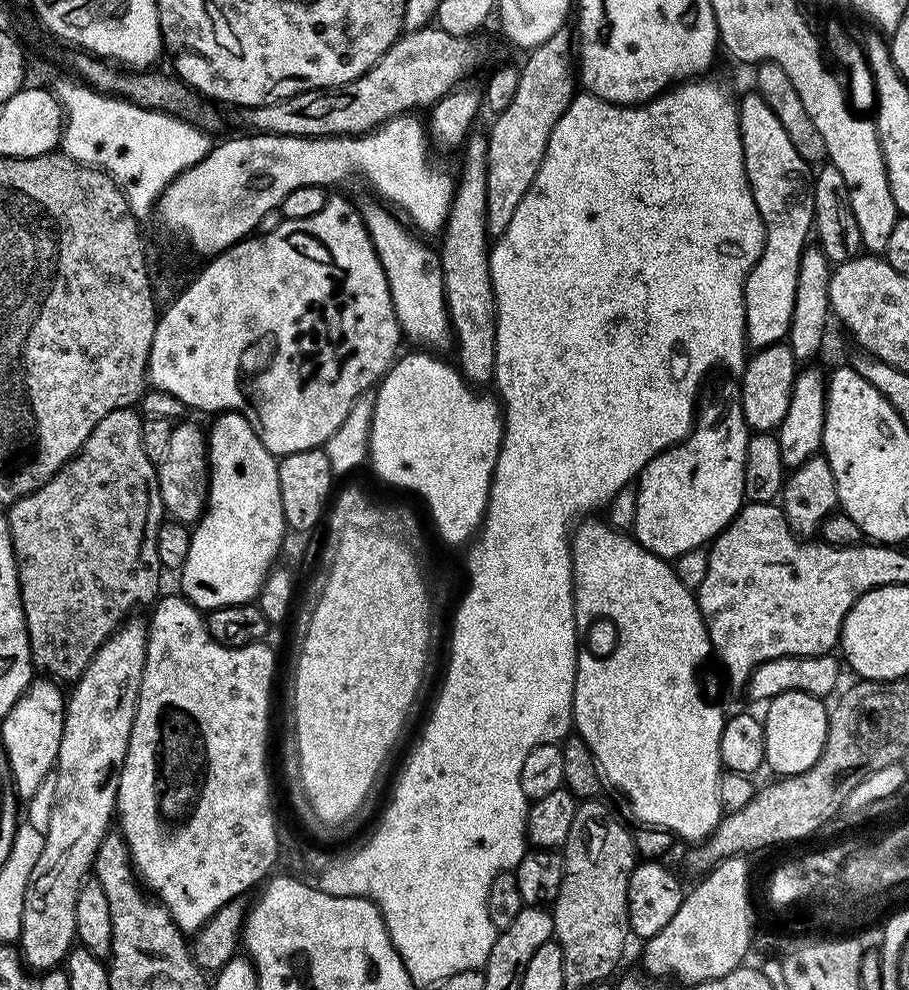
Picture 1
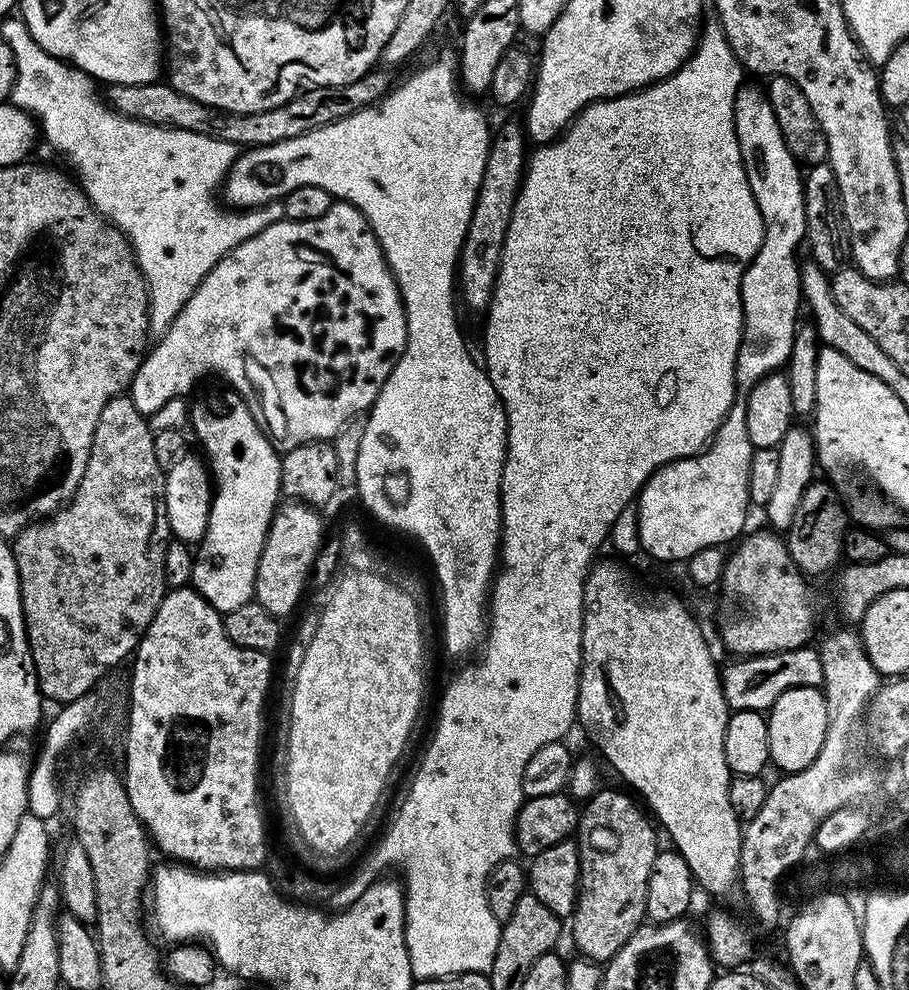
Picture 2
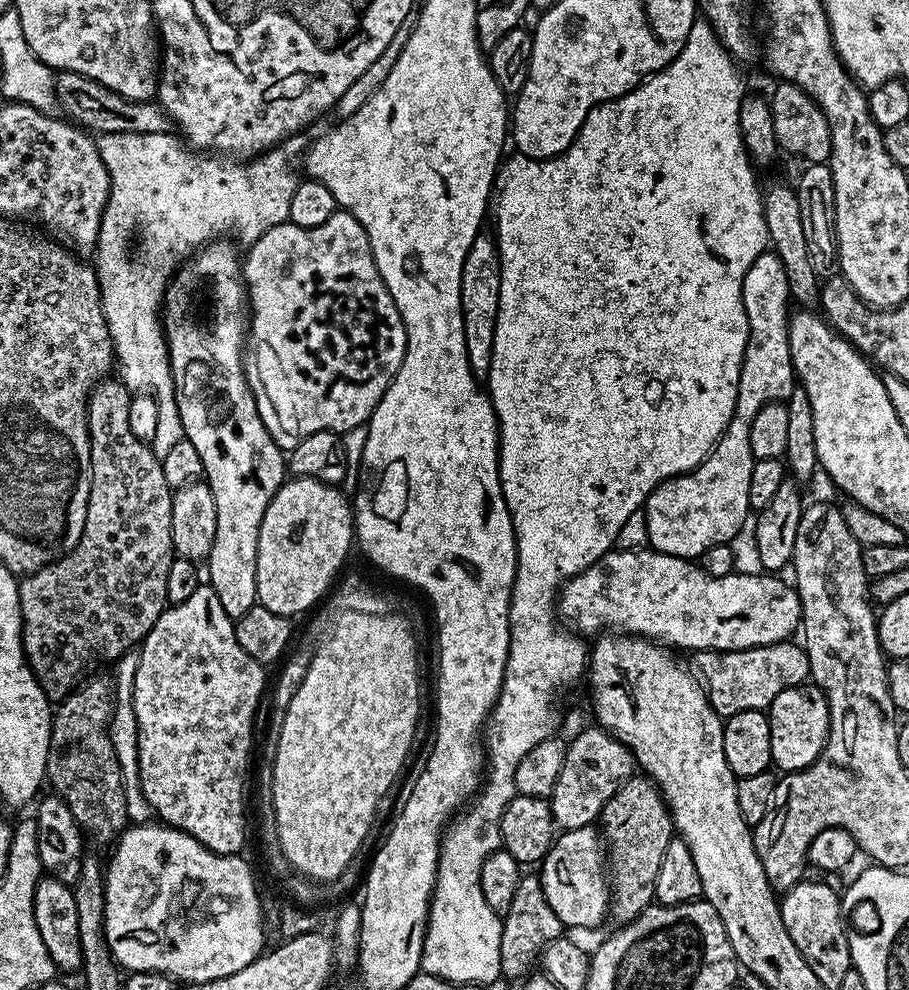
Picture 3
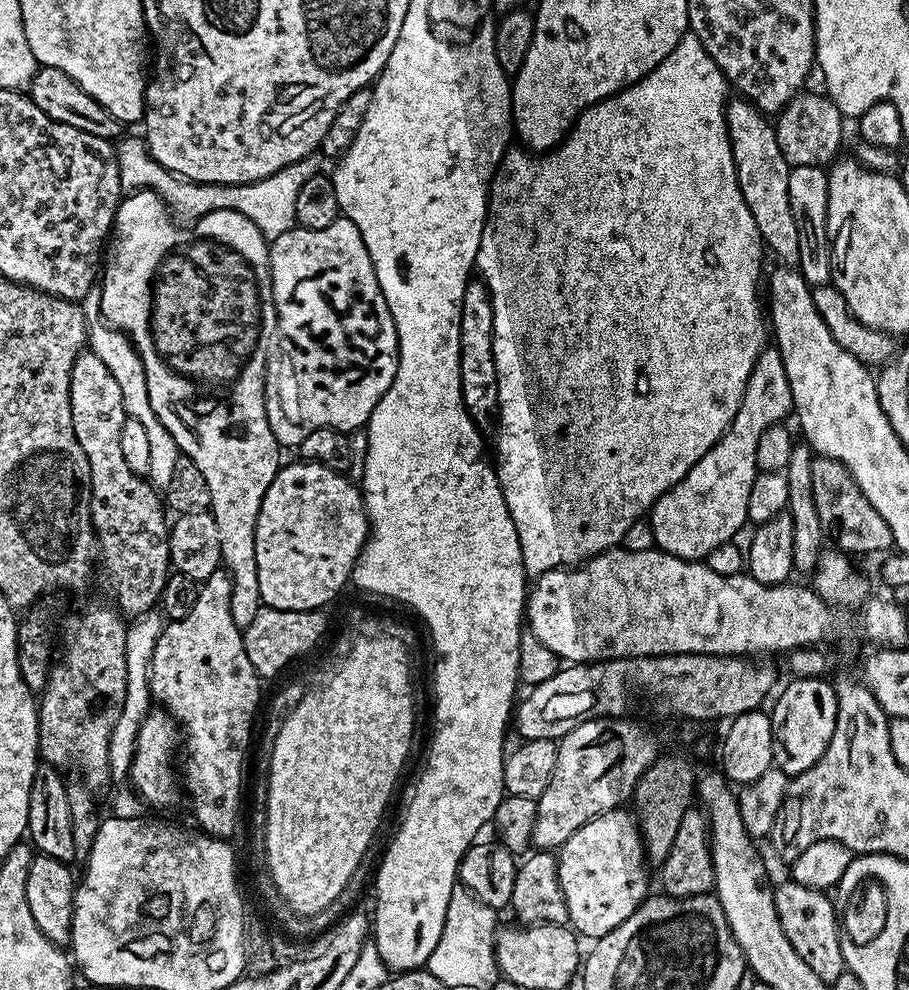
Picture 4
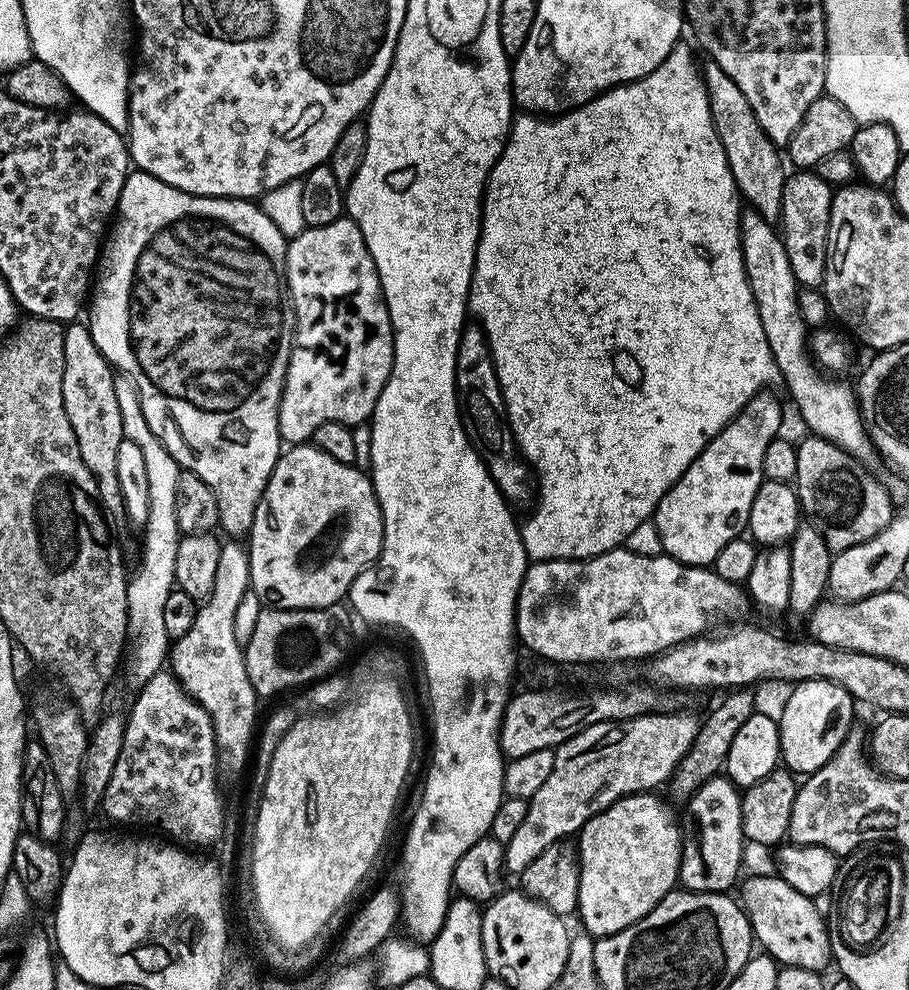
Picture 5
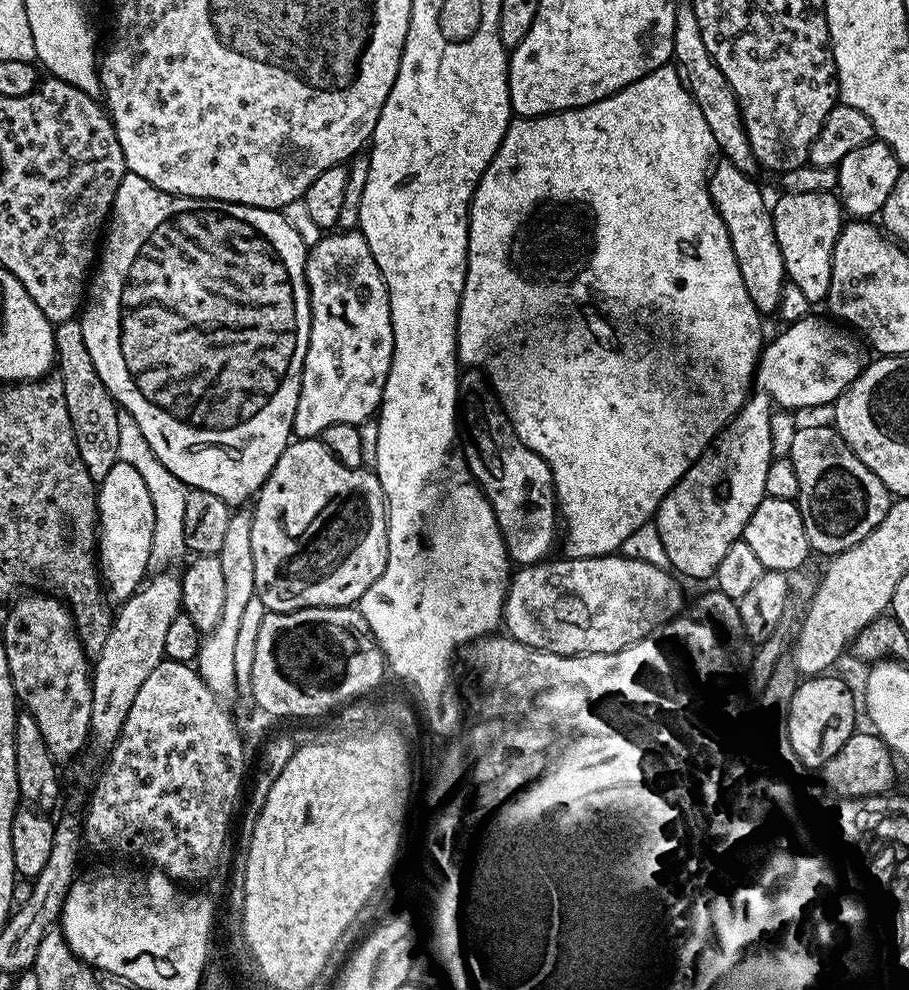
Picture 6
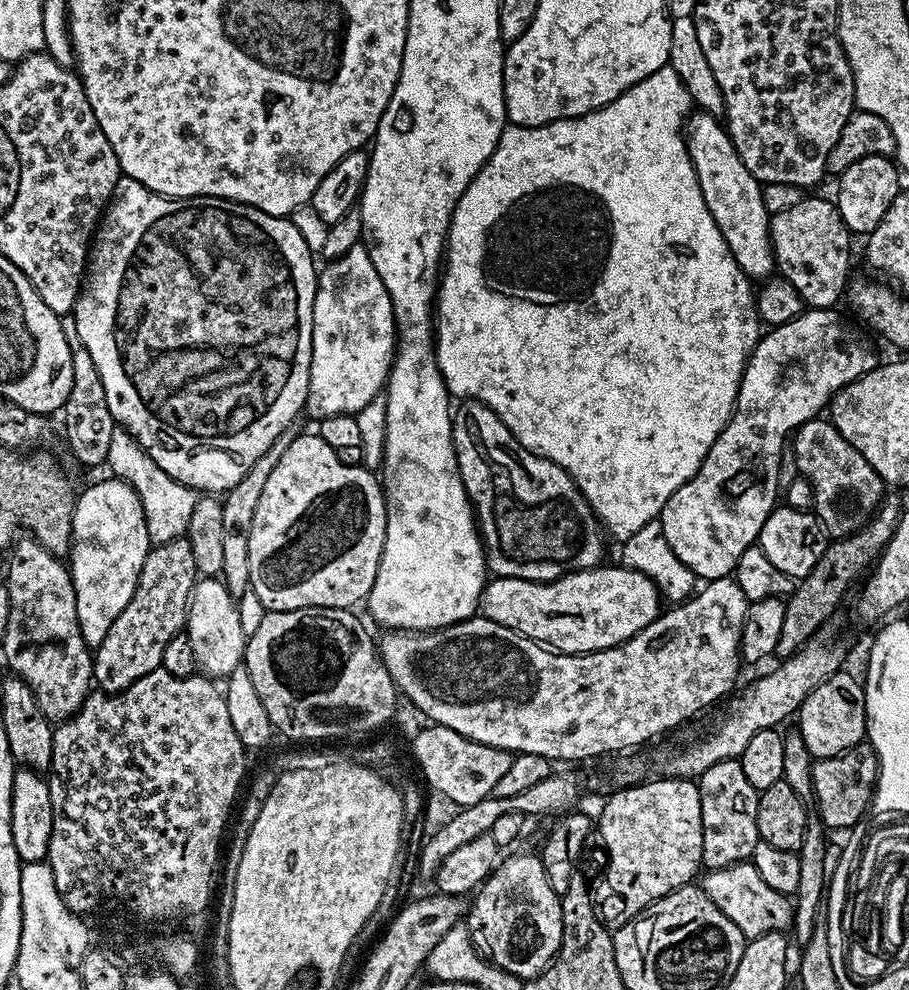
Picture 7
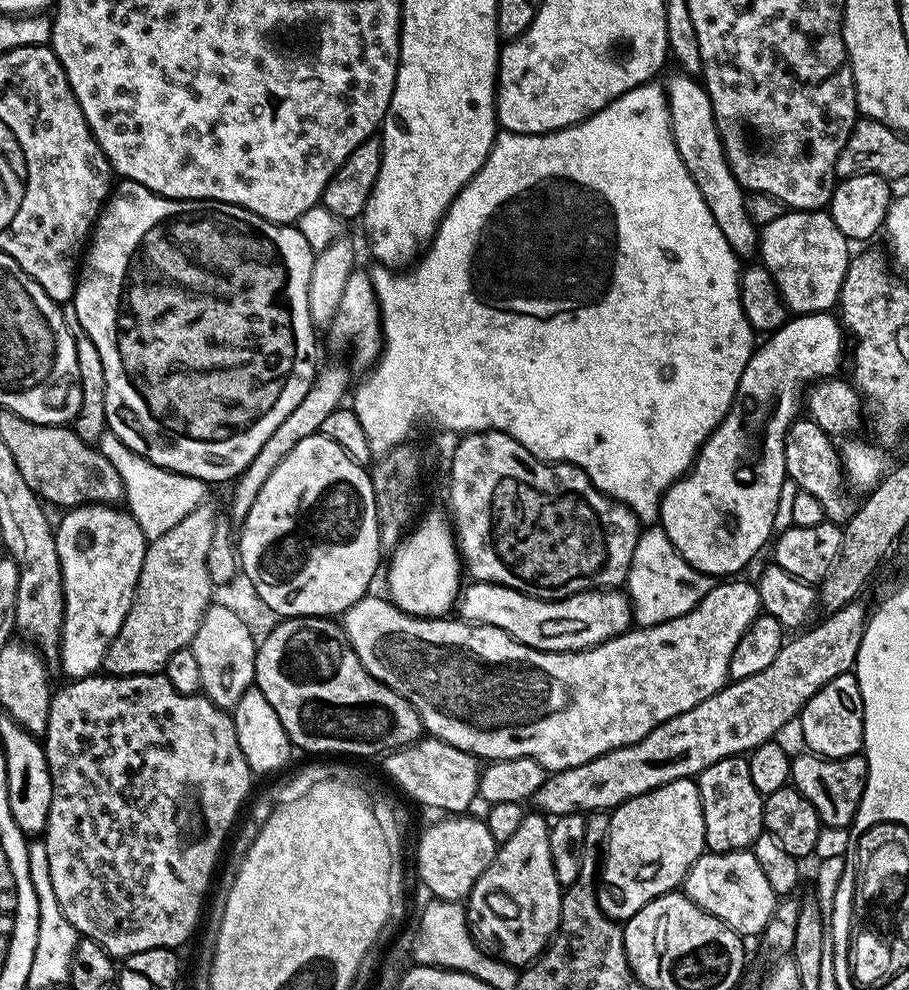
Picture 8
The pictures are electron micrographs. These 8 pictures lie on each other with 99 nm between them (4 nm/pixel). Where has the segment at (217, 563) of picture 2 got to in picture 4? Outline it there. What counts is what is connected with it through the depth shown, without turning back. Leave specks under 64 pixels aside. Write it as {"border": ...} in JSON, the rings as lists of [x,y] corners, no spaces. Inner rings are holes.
{"border":[[[136,190],[125,195],[116,208],[116,223],[112,225],[110,239],[106,244],[106,259],[102,264],[102,284],[104,288],[100,293],[100,312],[108,315],[113,325],[119,328],[125,336],[131,340],[132,345],[140,353],[140,361],[144,366],[144,373],[148,382],[150,404],[154,406],[154,412],[166,430],[174,438],[174,442],[180,447],[181,453],[190,457],[202,470],[206,482],[210,486],[210,498],[212,499],[210,511],[214,522],[218,522],[218,538],[222,546],[220,555],[223,567],[232,577],[232,593],[230,594],[230,614],[234,622],[243,630],[254,622],[254,614],[258,614],[261,608],[260,595],[258,594],[258,562],[254,562],[254,530],[258,522],[258,510],[262,506],[262,498],[274,482],[277,472],[282,467],[280,452],[282,445],[277,442],[275,434],[270,430],[270,422],[266,414],[266,406],[269,401],[264,397],[264,375],[269,375],[270,360],[268,364],[268,347],[273,347],[276,330],[276,303],[272,293],[272,271],[270,270],[270,244],[262,234],[255,222],[246,218],[246,214],[238,214],[234,210],[214,210],[205,216],[199,216],[191,221],[190,226],[185,226],[177,220],[167,204],[159,194],[151,190]],[[188,227],[188,228],[183,228]],[[184,424],[192,432],[184,432]]]}

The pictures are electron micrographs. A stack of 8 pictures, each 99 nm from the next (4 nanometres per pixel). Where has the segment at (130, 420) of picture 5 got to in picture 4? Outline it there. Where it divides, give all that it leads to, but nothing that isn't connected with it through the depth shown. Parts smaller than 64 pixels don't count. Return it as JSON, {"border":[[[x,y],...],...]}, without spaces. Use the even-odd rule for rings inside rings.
{"border":[[[107,327],[91,329],[90,350],[94,354],[98,354],[98,358],[102,358],[102,362],[106,362],[106,370],[110,370],[110,374],[114,374],[114,382],[118,382],[118,386],[122,390],[125,413],[131,419],[142,422],[142,426],[146,426],[146,438],[150,441],[150,470],[147,479],[151,480],[153,486],[158,490],[166,490],[170,486],[170,478],[174,475],[174,462],[178,462],[178,458],[182,455],[180,447],[174,442],[170,430],[166,430],[166,426],[154,412],[154,406],[150,404],[148,382],[144,366],[140,361],[140,353],[119,328]],[[159,611],[143,612],[128,624],[126,634],[126,702],[122,706],[122,714],[118,718],[118,726],[114,726],[114,734],[110,734],[110,770],[111,783],[120,788],[128,788],[132,774],[132,763],[136,754],[138,730],[142,726],[144,716],[150,710],[150,693],[148,690],[148,667],[154,654],[154,646],[162,634],[165,617]]]}

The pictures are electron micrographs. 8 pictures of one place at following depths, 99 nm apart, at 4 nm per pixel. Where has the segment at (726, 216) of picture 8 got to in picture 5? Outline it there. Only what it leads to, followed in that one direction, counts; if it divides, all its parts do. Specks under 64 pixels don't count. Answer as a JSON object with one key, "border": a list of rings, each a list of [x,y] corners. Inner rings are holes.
{"border":[[[748,210],[741,215],[740,244],[744,248],[746,274],[779,379],[788,383],[788,392],[800,407],[800,416],[809,433],[834,442],[861,462],[868,462],[874,456],[872,438],[864,429],[864,419],[860,417],[860,405],[853,385],[843,384],[840,381],[842,379],[829,378],[818,371],[810,351],[810,332],[798,310],[800,293],[794,270],[790,270],[790,258],[786,258],[786,246],[781,233],[772,228],[775,228],[773,221],[762,218],[756,212]]]}

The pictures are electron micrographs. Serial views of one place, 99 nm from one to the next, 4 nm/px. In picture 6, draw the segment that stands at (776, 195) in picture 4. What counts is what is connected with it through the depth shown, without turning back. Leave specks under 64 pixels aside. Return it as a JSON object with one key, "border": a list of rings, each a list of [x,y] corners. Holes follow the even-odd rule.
{"border":[[[680,10],[676,13],[672,60],[676,71],[680,73],[684,83],[688,85],[688,93],[694,98],[694,102],[698,102],[698,110],[702,110],[702,118],[706,118],[706,126],[710,126],[710,134],[714,134],[717,149],[722,153],[722,156],[724,152],[723,159],[729,164],[738,166],[738,170],[749,174],[755,173],[758,161],[750,144],[750,138],[746,134],[746,126],[740,113],[740,103],[736,101],[734,90],[730,90],[730,82],[726,82],[726,74],[722,74],[722,70],[718,70],[710,50],[706,50],[706,42],[702,42],[702,30],[698,30],[698,18],[691,10]]]}

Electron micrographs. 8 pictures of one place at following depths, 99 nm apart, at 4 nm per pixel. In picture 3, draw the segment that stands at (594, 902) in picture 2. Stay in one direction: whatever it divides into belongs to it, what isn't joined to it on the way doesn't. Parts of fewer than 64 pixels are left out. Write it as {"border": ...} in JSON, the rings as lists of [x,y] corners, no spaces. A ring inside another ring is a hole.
{"border":[[[634,774],[619,788],[614,798],[606,802],[599,814],[598,824],[606,845],[606,868],[610,873],[610,916],[616,920],[615,923],[625,924],[642,914],[642,910],[646,910],[656,899],[658,870],[662,867],[666,846],[670,846],[674,839],[672,813],[668,811],[668,803],[660,793],[658,785],[643,774]]]}

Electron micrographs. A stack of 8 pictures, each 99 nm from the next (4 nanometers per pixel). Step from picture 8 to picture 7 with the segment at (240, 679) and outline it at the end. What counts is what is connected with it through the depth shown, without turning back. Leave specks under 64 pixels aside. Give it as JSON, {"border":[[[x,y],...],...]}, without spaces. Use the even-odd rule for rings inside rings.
{"border":[[[215,576],[197,579],[188,600],[186,634],[190,638],[190,646],[201,673],[212,678],[227,678],[236,668],[241,667],[246,637],[238,618],[237,597],[230,594],[223,579]]]}

